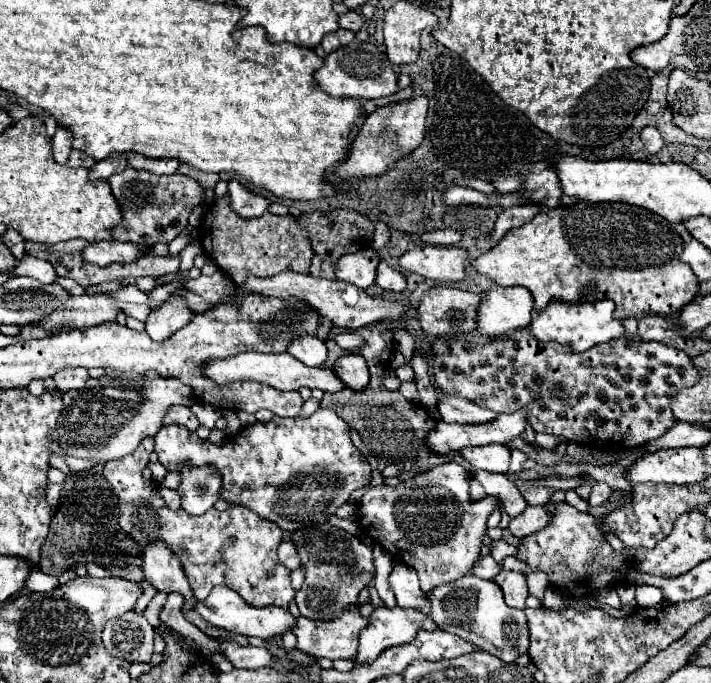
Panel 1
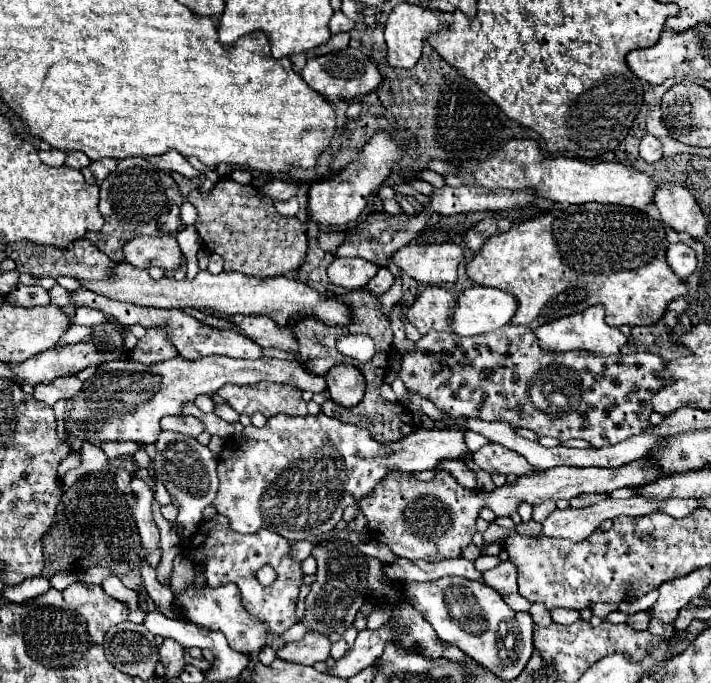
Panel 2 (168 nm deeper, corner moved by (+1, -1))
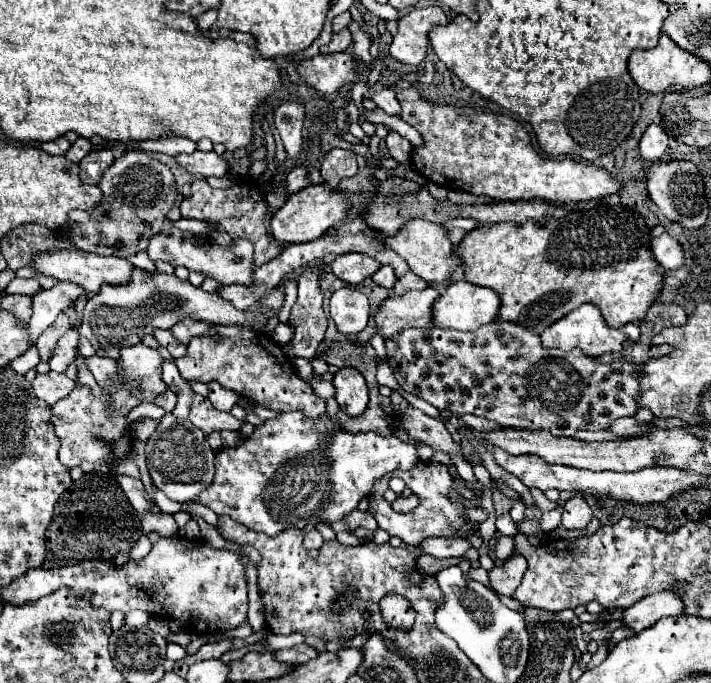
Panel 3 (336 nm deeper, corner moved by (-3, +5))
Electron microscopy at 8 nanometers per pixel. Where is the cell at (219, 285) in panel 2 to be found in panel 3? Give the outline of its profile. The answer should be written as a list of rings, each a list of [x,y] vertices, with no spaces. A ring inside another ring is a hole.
[[[74,250],[74,252],[44,252],[40,258],[34,258],[32,268],[46,274],[46,276],[54,276],[56,280],[68,280],[68,282],[80,284],[90,294],[98,294],[100,286],[104,282],[110,286],[128,284],[132,280],[134,264],[130,264],[126,258],[118,258],[118,256],[100,256],[94,252]]]

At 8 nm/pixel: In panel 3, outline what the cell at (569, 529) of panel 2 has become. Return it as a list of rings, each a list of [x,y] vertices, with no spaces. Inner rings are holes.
[[[574,496],[564,504],[562,526],[566,530],[586,530],[592,520],[592,510],[582,496]]]

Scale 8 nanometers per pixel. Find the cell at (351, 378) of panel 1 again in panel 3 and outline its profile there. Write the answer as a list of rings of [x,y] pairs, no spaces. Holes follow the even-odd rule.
[[[340,368],[334,374],[334,386],[340,408],[350,416],[360,416],[368,406],[368,388],[364,376],[356,368]]]

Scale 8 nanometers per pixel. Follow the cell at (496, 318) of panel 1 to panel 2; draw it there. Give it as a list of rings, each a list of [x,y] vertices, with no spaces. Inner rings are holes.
[[[472,286],[456,298],[452,328],[462,336],[476,336],[502,328],[514,316],[516,306],[518,302],[514,302],[508,292]]]

